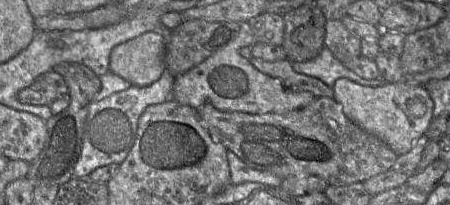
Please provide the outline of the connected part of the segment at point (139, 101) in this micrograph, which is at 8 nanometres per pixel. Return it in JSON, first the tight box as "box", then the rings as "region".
{"box":[73,68,174,178],"region":[[[165,68],[161,77],[151,85],[131,85],[100,101],[90,102],[83,130],[81,153],[73,171],[74,178],[88,178],[93,170],[110,163],[120,165],[134,145],[141,114],[150,105],[172,100],[173,84],[174,76]]]}

